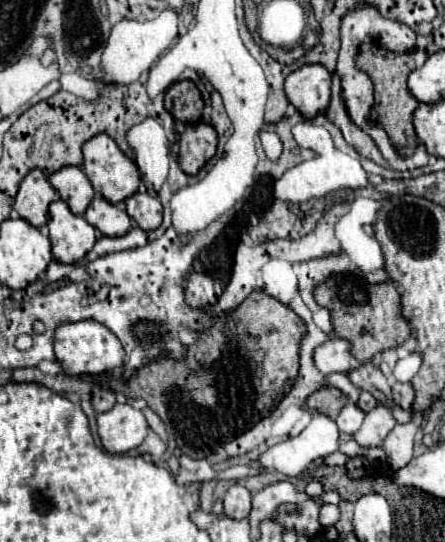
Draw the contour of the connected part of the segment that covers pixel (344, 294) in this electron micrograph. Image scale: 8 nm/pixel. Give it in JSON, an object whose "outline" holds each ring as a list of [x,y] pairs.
{"outline":[[[336,274],[332,280],[318,286],[314,298],[332,312],[334,332],[352,344],[352,354],[358,362],[368,362],[374,354],[396,348],[410,338],[410,326],[400,316],[400,292],[394,284],[368,284],[360,274]]]}

